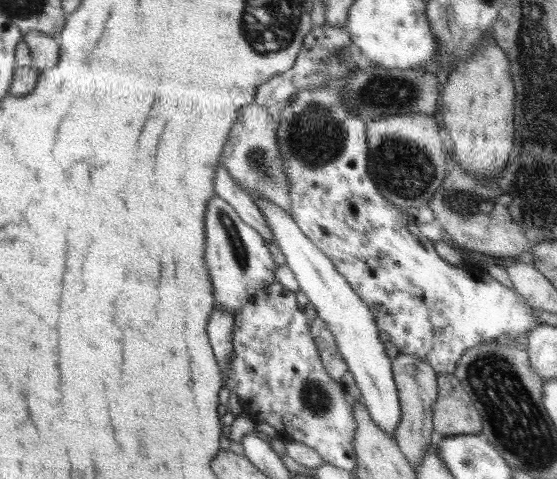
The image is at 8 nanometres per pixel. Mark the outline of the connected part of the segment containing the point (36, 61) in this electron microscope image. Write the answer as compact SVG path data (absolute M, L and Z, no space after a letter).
M26 31L22 40L28 44L32 56L32 63L29 65L35 70L53 68L60 57L60 48L57 36L51 36L42 32Z

